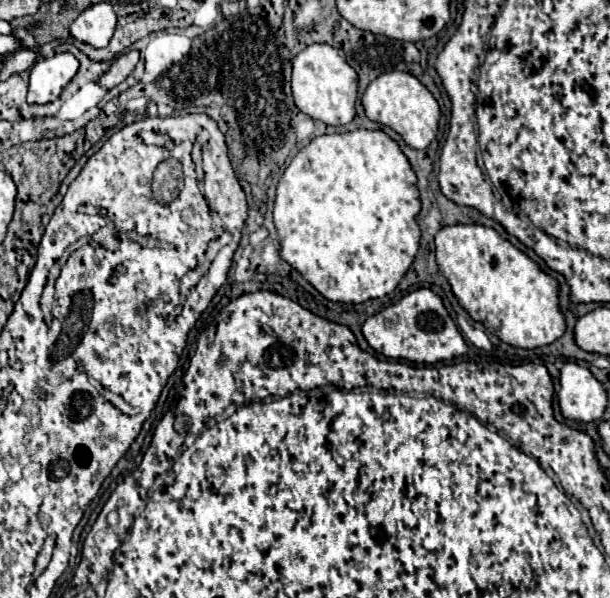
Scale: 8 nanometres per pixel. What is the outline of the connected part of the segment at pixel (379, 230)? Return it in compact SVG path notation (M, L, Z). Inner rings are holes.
M355 130L355 132L345 132L345 134L323 134L313 138L303 150L297 152L297 156L289 162L289 166L285 168L279 184L277 184L277 196L275 196L275 208L273 208L273 220L275 220L275 228L279 234L279 244L281 244L281 258L291 264L311 286L315 286L315 290L331 300L331 302L345 302L345 304L359 304L359 302L367 302L371 298L383 298L389 292L395 290L395 286L399 284L399 280L403 278L403 274L409 270L417 250L419 250L419 238L421 238L421 230L417 226L417 214L421 210L421 202L419 202L419 192L415 186L417 178L415 172L411 170L407 158L403 156L403 152L399 150L399 146L381 130Z

